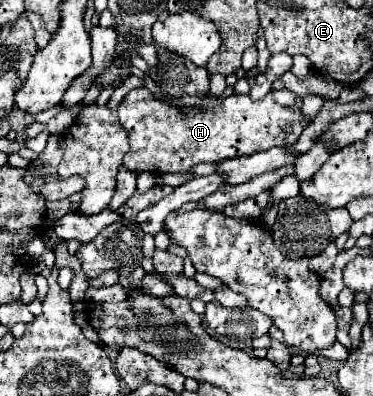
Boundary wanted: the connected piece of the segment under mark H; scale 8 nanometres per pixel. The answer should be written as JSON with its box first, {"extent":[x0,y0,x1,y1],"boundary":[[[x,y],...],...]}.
{"extent":[119,87,311,175],"boundary":[[[147,87],[129,91],[129,95],[119,105],[119,119],[121,119],[123,127],[127,129],[127,135],[131,141],[131,147],[123,157],[123,165],[135,173],[149,171],[155,175],[183,173],[197,163],[217,163],[223,159],[253,155],[257,151],[265,151],[271,147],[287,147],[287,145],[297,143],[303,129],[311,123],[311,119],[307,119],[301,113],[301,109],[277,105],[271,93],[259,101],[251,101],[249,95],[233,94],[231,97],[223,99],[223,103],[219,103],[213,109],[197,109],[197,107],[175,107],[175,105],[157,101],[149,93]]]}

